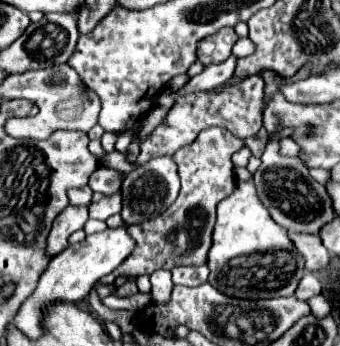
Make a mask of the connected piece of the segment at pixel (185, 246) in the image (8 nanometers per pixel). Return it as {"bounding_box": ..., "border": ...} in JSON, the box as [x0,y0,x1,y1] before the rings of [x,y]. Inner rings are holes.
{"bounding_box":[96,127,244,285],"border":[[[224,127],[204,129],[192,145],[174,153],[174,161],[178,165],[180,178],[180,195],[176,201],[158,217],[148,219],[140,225],[130,225],[128,231],[136,239],[136,249],[130,253],[128,261],[124,261],[110,275],[102,277],[96,285],[114,283],[118,275],[138,277],[144,273],[152,273],[156,269],[172,269],[176,265],[204,265],[206,253],[212,245],[212,227],[216,221],[216,205],[226,199],[238,185],[234,175],[234,165],[230,161],[232,153],[242,149],[244,141],[228,133]]]}

